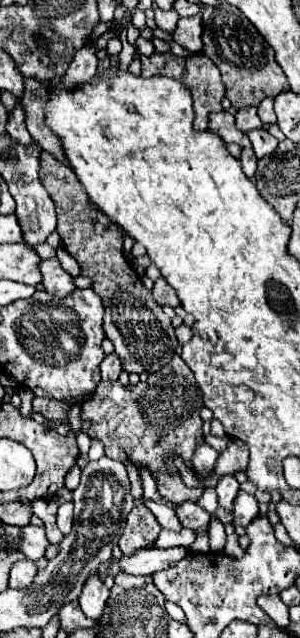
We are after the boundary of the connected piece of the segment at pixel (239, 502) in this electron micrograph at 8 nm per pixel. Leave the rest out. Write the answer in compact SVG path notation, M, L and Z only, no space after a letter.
M238 492L234 500L234 526L248 526L254 520L254 512L258 512L258 502L254 496L246 492Z

